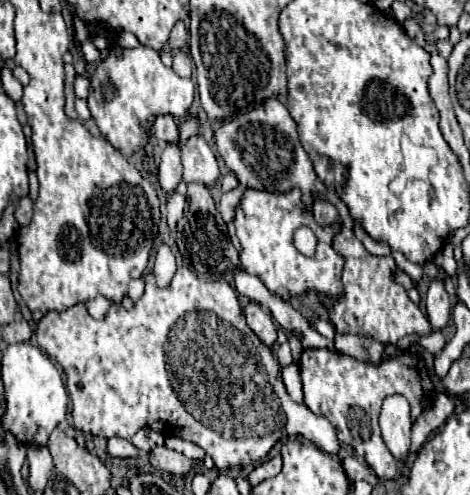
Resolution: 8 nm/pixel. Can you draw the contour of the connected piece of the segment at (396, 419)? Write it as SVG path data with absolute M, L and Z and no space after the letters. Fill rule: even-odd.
M390 395L382 403L380 413L380 429L382 439L396 461L408 461L408 447L410 447L410 403L402 395Z

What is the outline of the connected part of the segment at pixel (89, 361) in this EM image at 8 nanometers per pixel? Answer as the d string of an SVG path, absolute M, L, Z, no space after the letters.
M189 266L188 269L180 267L168 287L156 287L156 281L154 281L152 273L144 275L144 285L146 285L144 295L136 301L132 311L126 311L121 304L113 304L102 319L94 319L88 313L86 305L78 303L78 305L74 305L74 307L70 307L66 311L48 311L38 323L36 339L38 339L40 349L44 349L50 357L54 357L62 365L62 369L66 373L66 389L68 389L68 395L72 399L72 423L74 423L76 429L80 429L82 433L92 433L96 437L106 437L106 439L112 437L112 435L120 435L120 437L130 439L142 427L150 427L154 431L160 431L166 437L170 437L170 435L178 437L180 435L182 439L200 445L214 459L216 469L222 471L222 473L230 471L230 469L236 471L242 465L252 465L254 461L264 459L268 455L268 451L274 447L274 443L278 439L286 437L286 435L302 435L302 437L310 439L312 443L316 443L322 451L326 451L330 455L336 455L340 451L336 431L328 423L328 419L324 419L320 415L314 415L312 411L308 411L308 407L304 403L294 403L290 399L290 395L286 393L286 387L282 383L280 365L278 365L276 357L272 355L270 347L266 347L256 337L256 333L246 325L242 309L238 305L236 291L226 281L214 281L214 283L212 281L200 281L196 277L194 269Z

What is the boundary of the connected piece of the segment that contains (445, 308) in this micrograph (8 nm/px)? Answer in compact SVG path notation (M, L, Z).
M434 279L430 283L428 297L426 297L426 315L432 331L444 329L444 325L450 319L450 309L452 309L452 303L448 299L444 283L440 279Z

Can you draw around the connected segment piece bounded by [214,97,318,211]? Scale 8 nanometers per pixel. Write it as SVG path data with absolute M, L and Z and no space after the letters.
M276 97L266 99L260 107L240 117L224 121L214 135L220 157L244 187L272 193L288 193L298 187L302 191L304 209L312 209L318 177L308 153L300 145L294 119Z

